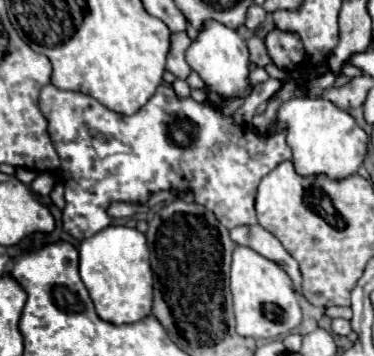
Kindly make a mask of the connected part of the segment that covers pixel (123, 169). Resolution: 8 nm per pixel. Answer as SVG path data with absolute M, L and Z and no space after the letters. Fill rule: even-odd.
M53 85L41 89L39 109L47 119L49 137L61 159L57 175L65 185L63 231L77 241L113 223L107 213L111 201L147 203L153 193L173 187L193 191L197 203L211 209L227 229L253 225L257 223L255 189L259 181L275 169L275 165L291 159L283 129L261 135L255 129L235 125L231 117L221 115L209 103L197 103L191 97L179 99L171 85L161 85L155 95L129 117L107 109L89 95L61 91ZM81 121L105 137L129 143L133 151L99 159L95 149L91 149L91 137Z

